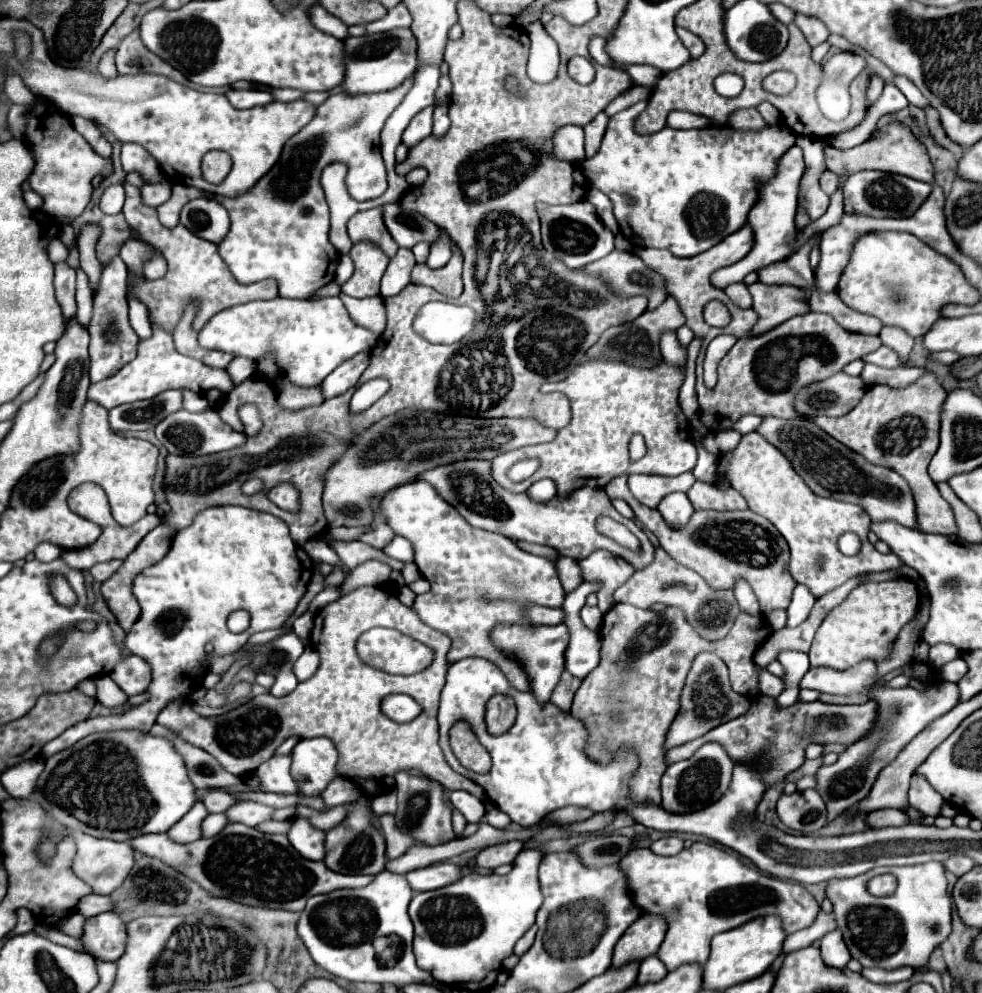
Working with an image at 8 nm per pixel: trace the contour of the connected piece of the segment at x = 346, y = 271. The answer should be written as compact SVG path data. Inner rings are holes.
M342 256L340 258L340 264L338 264L338 270L336 270L336 282L342 286L350 276L352 276L352 272L354 272L354 264L352 264L352 260L350 260L350 256Z

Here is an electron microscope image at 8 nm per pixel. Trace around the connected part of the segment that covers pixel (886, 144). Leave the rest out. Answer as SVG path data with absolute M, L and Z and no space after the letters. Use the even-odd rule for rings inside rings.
M890 122L886 128L878 130L878 136L874 140L868 140L860 146L856 146L856 162L848 164L846 176L860 172L860 170L882 170L882 172L892 172L892 174L902 174L920 182L930 182L934 184L934 168L930 162L930 156L926 152L926 146L910 132L910 128Z

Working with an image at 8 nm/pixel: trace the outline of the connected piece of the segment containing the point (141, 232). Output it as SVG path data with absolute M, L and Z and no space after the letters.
M124 182L126 190L126 204L124 204L124 216L126 222L130 224L132 230L138 232L138 236L150 244L154 244L162 254L166 254L168 262L168 272L160 280L146 280L146 278L134 278L132 274L128 276L128 284L132 288L132 294L140 298L150 312L150 322L160 324L164 330L174 330L184 308L190 302L198 302L198 312L194 318L194 328L200 330L214 314L236 306L236 304L246 304L252 300L268 300L268 280L260 280L254 284L240 284L234 280L230 274L228 266L218 254L218 246L214 242L202 240L200 236L194 236L188 228L182 228L182 224L174 228L166 228L160 224L156 208L144 204L140 188Z

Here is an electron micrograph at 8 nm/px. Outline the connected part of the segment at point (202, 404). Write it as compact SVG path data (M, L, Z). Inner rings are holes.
M182 390L184 392L184 410L188 412L204 412L210 408L206 396L198 398L194 392L188 392L188 390Z

